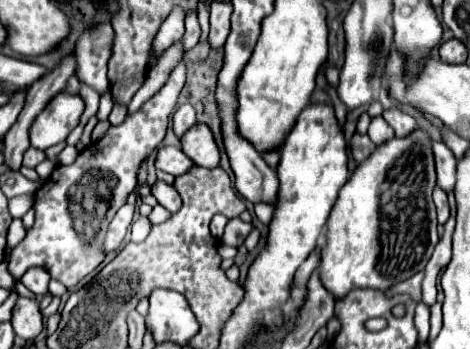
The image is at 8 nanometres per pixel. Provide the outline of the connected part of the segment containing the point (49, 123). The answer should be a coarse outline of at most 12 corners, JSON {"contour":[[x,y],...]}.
{"contour":[[60,91],[30,127],[30,145],[66,141],[84,113],[84,99]]}

